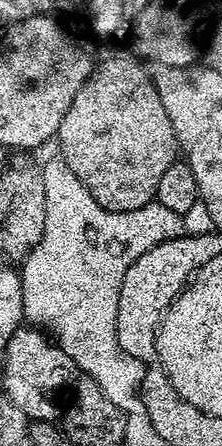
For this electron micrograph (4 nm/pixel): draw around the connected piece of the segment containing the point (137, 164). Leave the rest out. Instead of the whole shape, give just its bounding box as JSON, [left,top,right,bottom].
[56,57,180,213]

